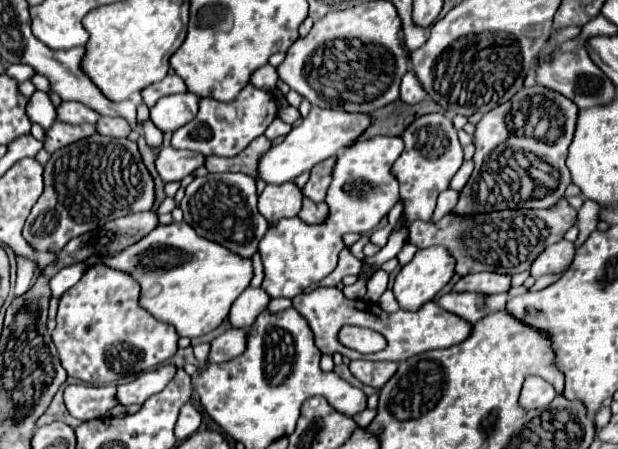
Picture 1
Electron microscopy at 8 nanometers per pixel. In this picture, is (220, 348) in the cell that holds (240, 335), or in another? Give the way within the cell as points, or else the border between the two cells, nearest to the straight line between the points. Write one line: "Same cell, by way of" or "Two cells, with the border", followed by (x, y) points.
Same cell, by way of (224, 348)

